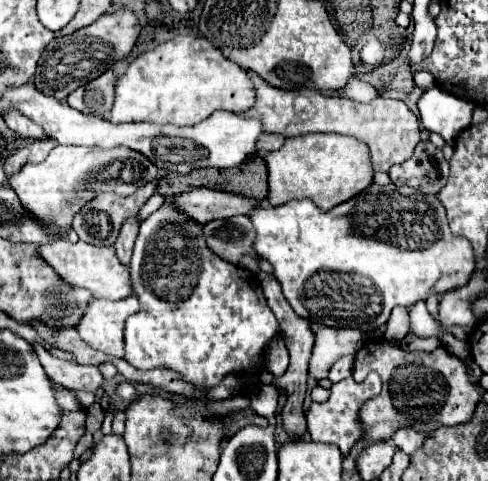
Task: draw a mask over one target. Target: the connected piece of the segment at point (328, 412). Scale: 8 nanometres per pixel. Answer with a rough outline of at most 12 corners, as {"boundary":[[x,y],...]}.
{"boundary":[[380,376],[332,384],[312,402],[312,440],[346,456],[362,434],[358,410],[380,392]]}

